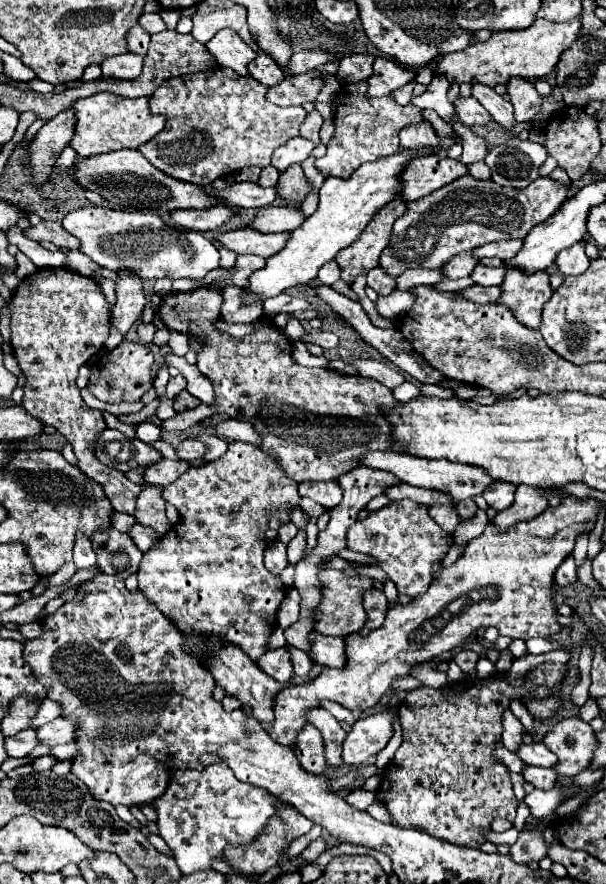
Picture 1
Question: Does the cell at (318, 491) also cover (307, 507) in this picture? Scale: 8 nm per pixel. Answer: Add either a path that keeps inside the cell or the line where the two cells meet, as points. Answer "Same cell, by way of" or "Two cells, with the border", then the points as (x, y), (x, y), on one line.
Two cells, with the border (301, 497), (305, 496), (311, 498), (314, 502), (320, 504), (320, 506), (324, 506), (324, 508), (327, 508), (327, 510)

